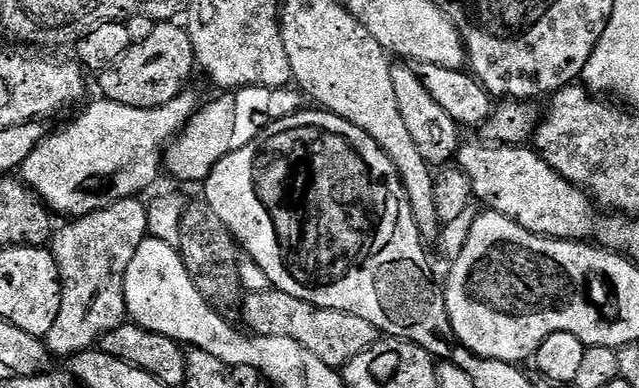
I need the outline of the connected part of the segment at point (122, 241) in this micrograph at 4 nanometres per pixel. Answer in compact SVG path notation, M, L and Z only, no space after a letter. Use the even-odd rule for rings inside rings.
M139 198L116 200L115 203L99 208L87 216L72 219L63 229L52 235L49 245L51 253L59 267L61 282L61 310L57 314L57 322L53 322L53 330L45 338L47 351L52 357L70 358L79 352L94 349L102 341L106 332L117 330L128 319L125 302L125 270L129 270L129 262L133 262L133 254L143 240L148 239L147 204Z

